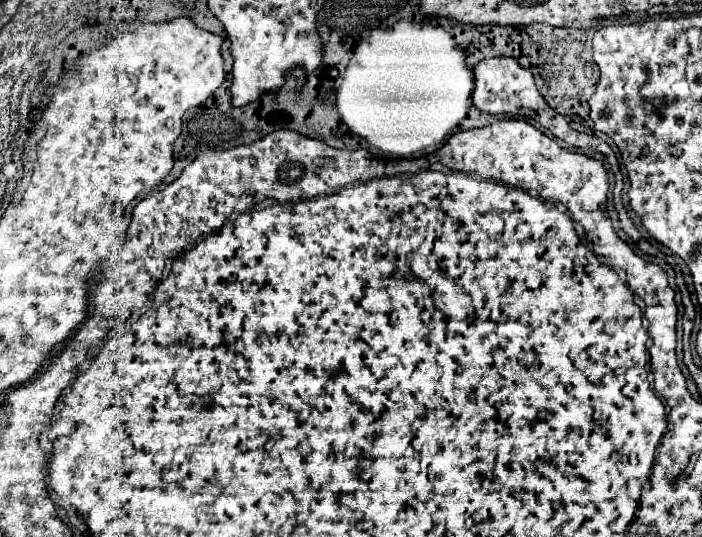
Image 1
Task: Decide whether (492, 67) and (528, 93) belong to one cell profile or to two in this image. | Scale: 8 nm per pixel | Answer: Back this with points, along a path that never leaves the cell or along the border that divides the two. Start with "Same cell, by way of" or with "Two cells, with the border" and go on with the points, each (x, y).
Same cell, by way of (518, 84), (532, 87)

